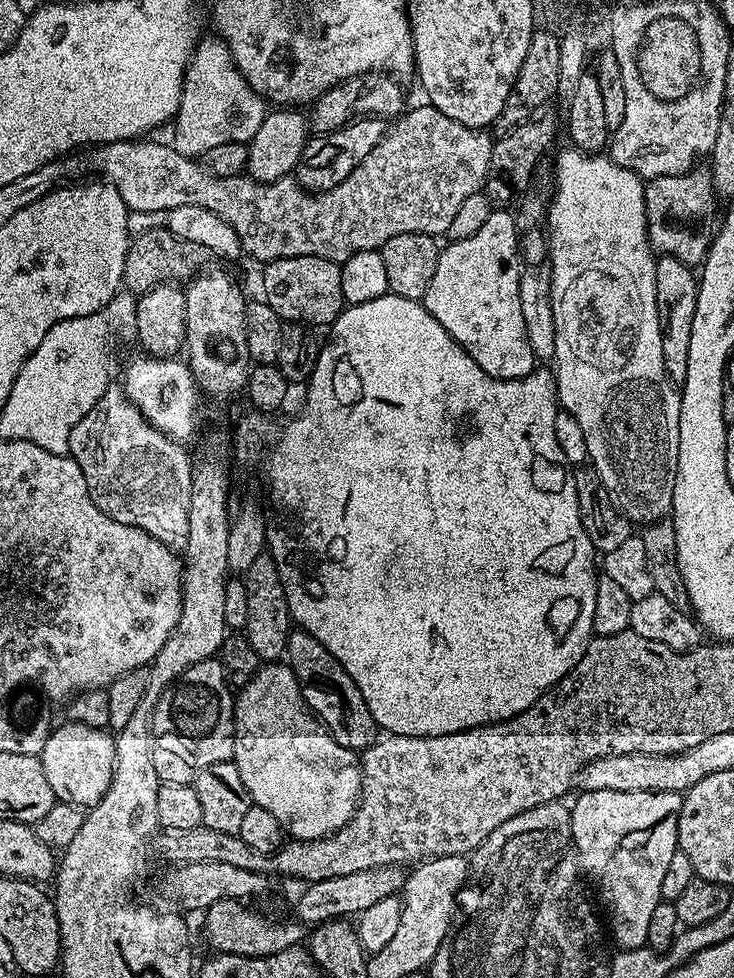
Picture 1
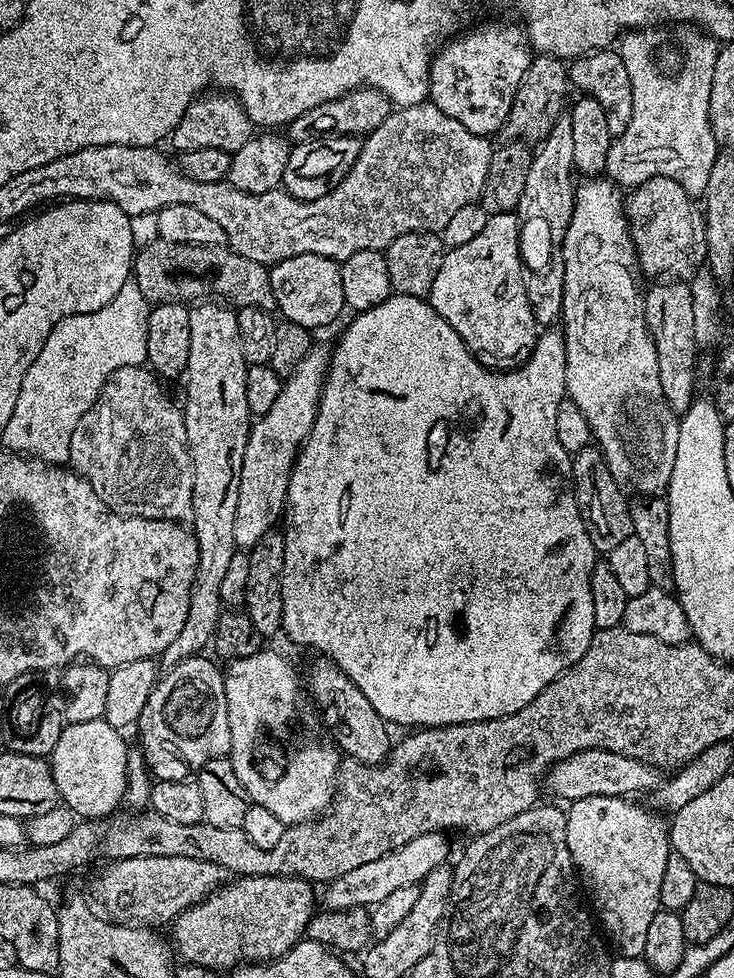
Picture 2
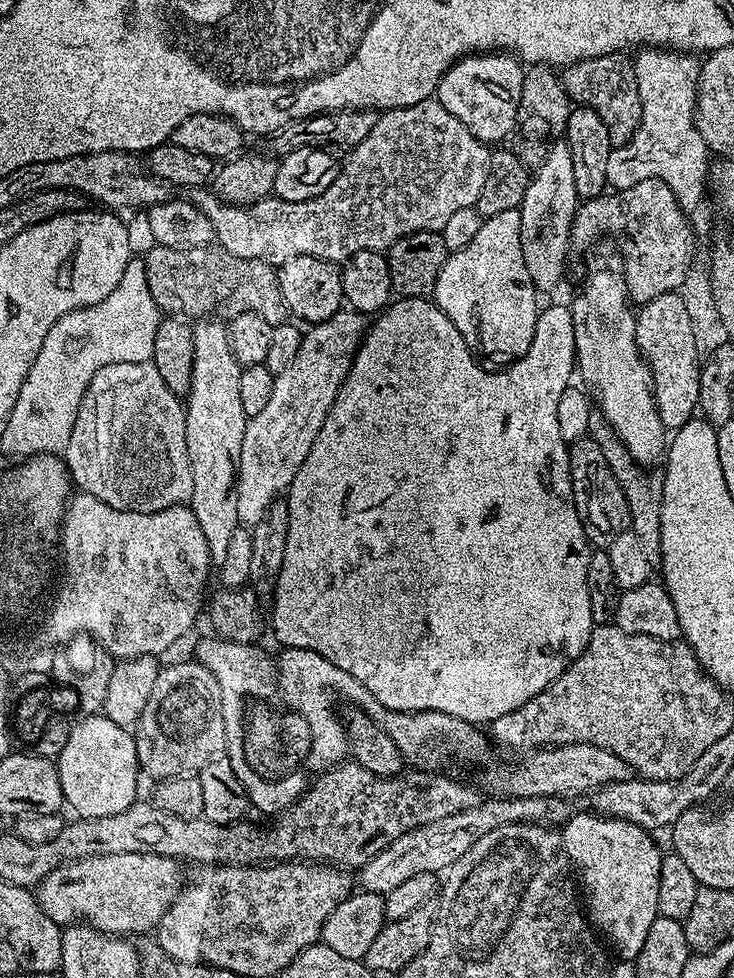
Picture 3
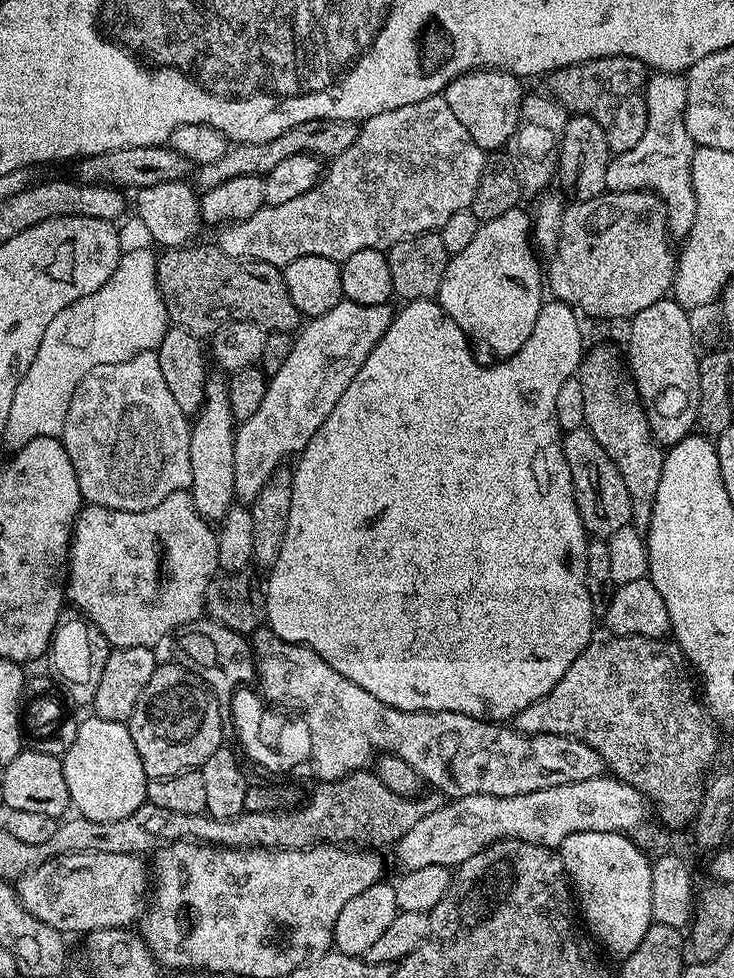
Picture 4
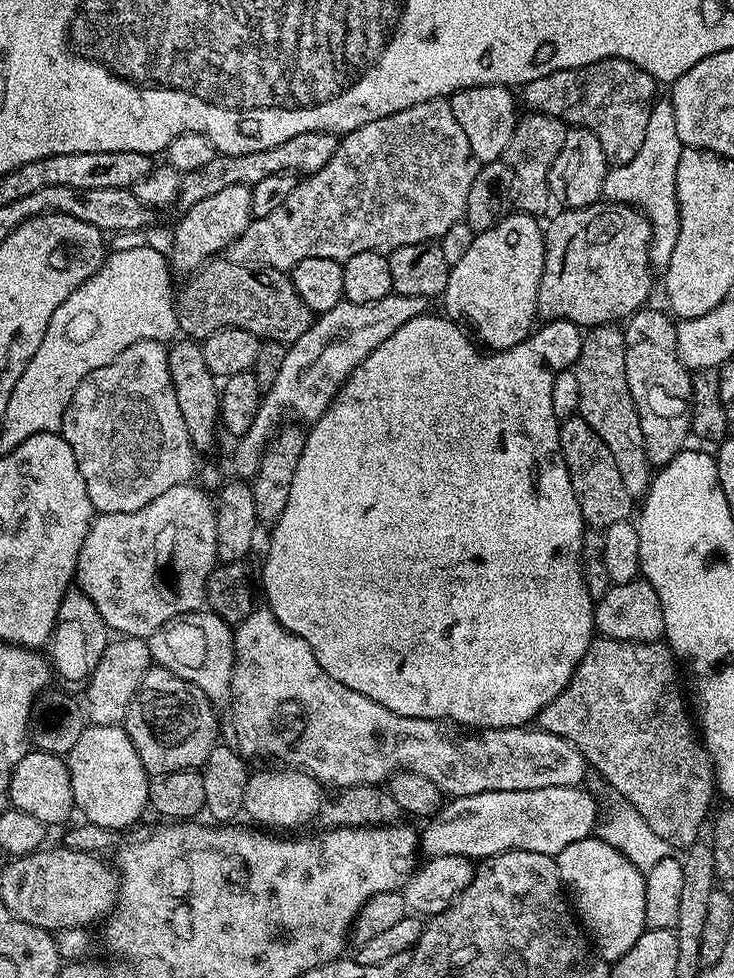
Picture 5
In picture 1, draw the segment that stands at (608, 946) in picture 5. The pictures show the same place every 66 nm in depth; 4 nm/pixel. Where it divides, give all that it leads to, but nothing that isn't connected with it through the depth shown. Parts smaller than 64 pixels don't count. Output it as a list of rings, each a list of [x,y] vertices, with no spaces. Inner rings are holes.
[[[590,790],[580,792],[577,797],[570,804],[572,841],[581,869],[589,881],[596,883],[600,900],[612,919],[606,924],[611,943],[626,952],[643,948],[648,943],[654,906],[662,902],[660,895],[666,869],[678,850],[676,835],[683,795],[679,792]]]

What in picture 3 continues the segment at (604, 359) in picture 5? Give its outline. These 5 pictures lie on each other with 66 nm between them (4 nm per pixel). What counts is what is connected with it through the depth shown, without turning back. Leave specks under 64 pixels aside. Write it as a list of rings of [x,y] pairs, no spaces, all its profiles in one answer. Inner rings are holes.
[[[599,414],[590,418],[588,436],[602,446],[602,454],[606,454],[606,462],[610,462],[610,470],[614,470],[614,478],[618,478],[618,486],[622,486],[622,494],[626,494],[628,507],[628,522],[630,530],[638,534],[638,542],[644,551],[646,562],[656,570],[660,566],[662,554],[662,490],[664,489],[664,474],[660,470],[645,470],[637,464],[636,459],[626,450],[626,446],[616,437],[616,431],[608,421]]]

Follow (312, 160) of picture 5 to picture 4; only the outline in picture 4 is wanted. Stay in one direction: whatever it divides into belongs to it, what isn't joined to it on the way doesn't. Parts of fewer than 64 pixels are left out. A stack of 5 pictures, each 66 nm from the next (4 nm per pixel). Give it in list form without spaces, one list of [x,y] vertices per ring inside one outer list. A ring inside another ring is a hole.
[[[355,120],[302,122],[286,130],[286,134],[278,134],[278,138],[270,138],[270,142],[232,144],[222,158],[217,158],[214,162],[206,162],[195,169],[194,184],[201,193],[205,193],[214,190],[214,186],[222,186],[222,182],[228,182],[230,178],[265,177],[270,170],[274,170],[274,166],[280,165],[286,158],[294,158],[296,154],[319,156],[331,162],[338,154],[342,154],[342,150],[350,150],[350,146],[354,146],[357,135],[358,124]]]

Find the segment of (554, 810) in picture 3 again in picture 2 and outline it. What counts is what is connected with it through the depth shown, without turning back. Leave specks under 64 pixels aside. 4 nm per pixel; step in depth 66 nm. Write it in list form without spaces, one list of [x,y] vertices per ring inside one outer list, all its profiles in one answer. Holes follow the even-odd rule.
[[[431,832],[422,834],[406,846],[391,848],[382,858],[374,858],[374,862],[365,862],[355,870],[349,870],[338,878],[327,881],[328,888],[322,892],[322,904],[327,911],[345,911],[348,908],[360,907],[371,909],[378,902],[382,902],[394,890],[411,884],[419,885],[430,874],[430,870],[445,867],[448,856],[448,844],[445,833]]]

